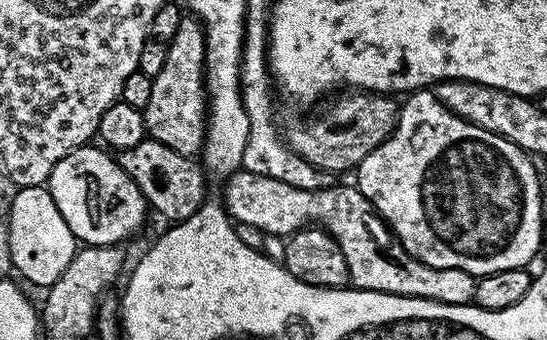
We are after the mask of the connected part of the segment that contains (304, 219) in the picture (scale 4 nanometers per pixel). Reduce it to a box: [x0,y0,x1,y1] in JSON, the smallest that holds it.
[223,169,477,305]

